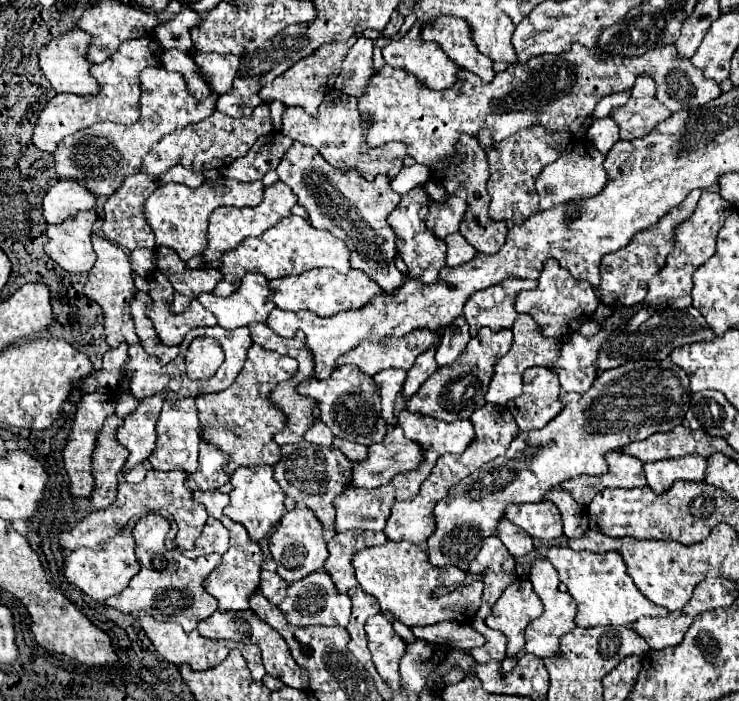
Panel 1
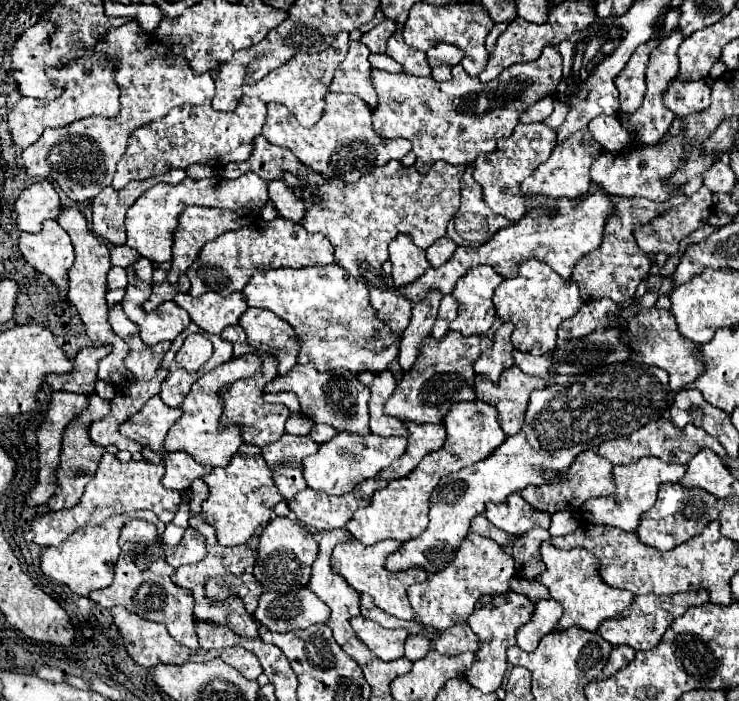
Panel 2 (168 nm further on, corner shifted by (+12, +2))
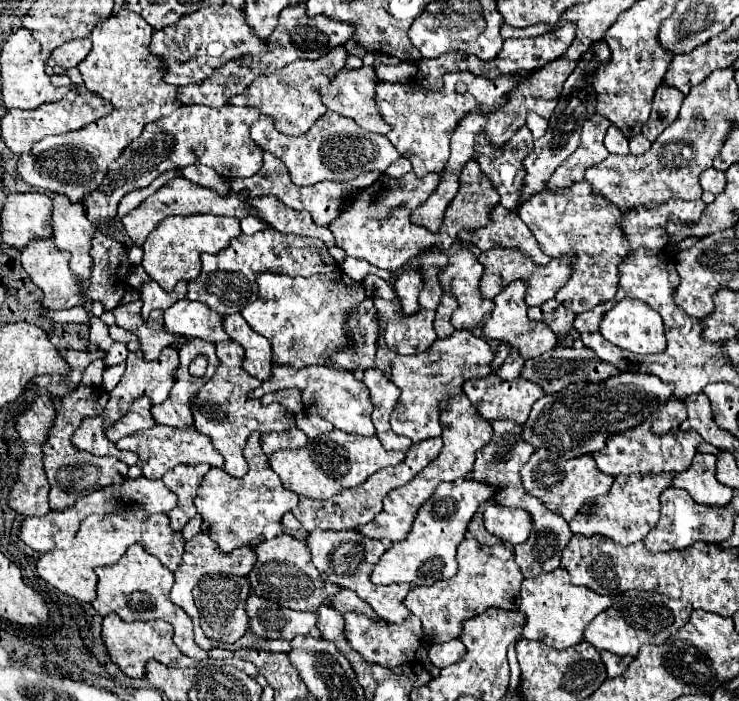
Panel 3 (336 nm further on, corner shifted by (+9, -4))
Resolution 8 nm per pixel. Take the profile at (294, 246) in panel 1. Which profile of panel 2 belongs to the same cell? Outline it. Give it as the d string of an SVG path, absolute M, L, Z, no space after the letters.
M276 217L274 221L256 219L256 223L248 227L228 231L206 243L198 259L188 267L186 275L192 283L192 297L200 297L206 291L220 291L226 295L236 289L244 289L244 285L256 271L268 271L278 267L314 267L330 263L334 263L334 247L324 235L308 233L298 223Z

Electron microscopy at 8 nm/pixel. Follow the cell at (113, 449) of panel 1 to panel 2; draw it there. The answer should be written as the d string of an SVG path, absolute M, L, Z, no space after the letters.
M96 393L88 395L90 397L90 403L88 403L88 411L84 411L82 415L78 415L64 431L64 441L62 441L62 461L58 465L58 483L60 483L60 493L54 495L48 505L50 509L54 511L60 511L60 509L70 509L74 505L78 505L82 493L84 493L84 487L86 483L92 479L92 475L96 473L96 463L100 461L100 455L106 451L104 447L96 445L90 435L88 435L88 429L90 429L90 423L92 419L102 419L108 415L110 411L110 403L100 399Z

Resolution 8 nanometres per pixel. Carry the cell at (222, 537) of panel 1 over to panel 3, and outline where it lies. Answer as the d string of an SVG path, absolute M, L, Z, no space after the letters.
M135 509L135 511L105 515L105 517L89 515L87 519L83 519L83 523L73 539L73 545L67 551L61 549L61 551L43 553L37 561L37 571L39 571L41 579L45 579L49 585L59 589L61 593L65 593L77 601L93 601L95 585L97 585L97 577L95 577L93 569L117 563L133 543L142 545L148 553L157 557L169 571L177 569L179 559L183 555L183 547L185 547L183 535L169 527L169 519L163 513L151 515L151 513L145 513L143 509Z

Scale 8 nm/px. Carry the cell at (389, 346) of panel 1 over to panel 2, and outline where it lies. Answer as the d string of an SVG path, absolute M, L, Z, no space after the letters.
M332 263L328 267L260 271L260 273L252 275L248 285L244 287L244 293L246 293L250 307L270 309L296 329L296 333L302 341L298 363L314 363L318 371L348 369L354 375L358 375L362 371L384 371L400 353L402 335L392 331L382 319L378 319L374 307L370 305L370 295L368 295L368 289L364 287L364 283L352 279L352 275L348 275L348 271L344 271L336 263Z

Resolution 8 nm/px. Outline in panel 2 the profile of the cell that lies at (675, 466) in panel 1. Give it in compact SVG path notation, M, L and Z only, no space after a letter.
M640 457L628 465L618 465L612 471L614 483L616 483L616 493L608 499L608 503L604 503L602 497L588 499L588 503L584 503L584 507L582 507L582 511L584 511L586 519L596 525L612 525L612 527L620 527L624 531L632 531L632 529L636 529L640 515L654 505L660 485L678 483L682 479L684 471L686 471L686 465L664 463L662 459L656 459L656 457Z

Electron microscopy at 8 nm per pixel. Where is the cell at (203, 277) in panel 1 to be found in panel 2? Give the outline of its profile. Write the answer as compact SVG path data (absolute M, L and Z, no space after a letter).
M154 269L154 279L152 279L152 283L154 283L154 285L152 285L154 291L152 291L152 297L144 303L144 311L154 311L160 303L172 301L174 295L178 293L178 287L168 281L164 269Z

